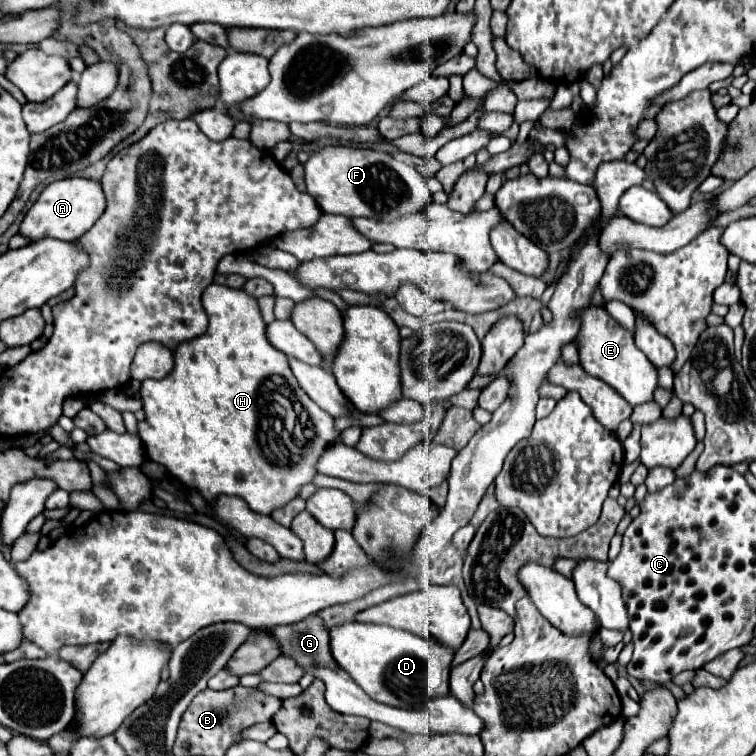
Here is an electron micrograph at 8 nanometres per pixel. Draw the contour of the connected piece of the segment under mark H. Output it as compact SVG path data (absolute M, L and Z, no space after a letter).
M210 284L202 294L202 304L210 318L208 330L202 336L196 336L174 348L174 368L166 378L144 380L140 386L140 398L144 404L142 410L146 414L146 418L140 422L140 440L144 442L146 456L150 460L166 466L170 474L174 474L188 488L196 488L206 500L216 500L218 494L232 494L232 496L240 496L254 512L270 514L274 508L280 508L298 496L300 486L308 484L314 478L316 474L314 464L324 452L324 448L328 448L334 442L340 442L338 432L334 432L334 418L328 416L328 412L324 412L318 404L314 404L308 398L308 394L300 388L300 384L296 384L296 378L292 376L292 370L288 368L288 358L282 352L278 352L274 346L270 346L270 342L266 340L266 324L262 320L258 300L254 296L248 296L244 288L228 288L222 284Z

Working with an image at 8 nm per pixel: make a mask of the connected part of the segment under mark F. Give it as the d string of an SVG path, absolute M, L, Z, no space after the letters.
M324 146L304 162L304 180L308 194L318 202L322 212L342 214L348 218L384 218L386 222L424 210L432 202L426 178L412 166L394 160L386 152L370 148Z

